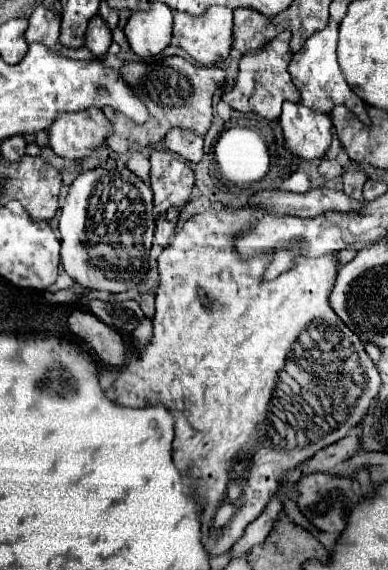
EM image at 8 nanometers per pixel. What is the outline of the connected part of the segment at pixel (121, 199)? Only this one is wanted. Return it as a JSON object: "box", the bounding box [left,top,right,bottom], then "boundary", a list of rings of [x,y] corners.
{"box":[59,167,155,293],"boundary":[[[97,167],[83,171],[65,197],[59,217],[61,261],[65,271],[87,289],[121,293],[145,279],[155,231],[153,193],[129,169]]]}

